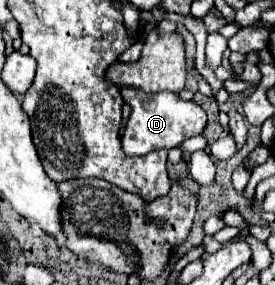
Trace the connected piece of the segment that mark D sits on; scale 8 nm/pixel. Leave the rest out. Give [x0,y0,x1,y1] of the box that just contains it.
[119,87,207,155]

